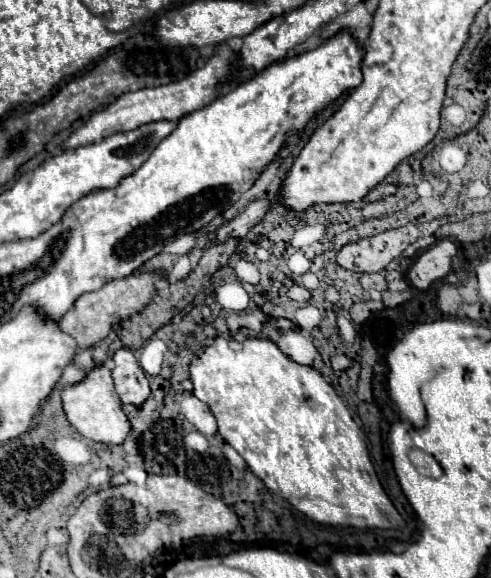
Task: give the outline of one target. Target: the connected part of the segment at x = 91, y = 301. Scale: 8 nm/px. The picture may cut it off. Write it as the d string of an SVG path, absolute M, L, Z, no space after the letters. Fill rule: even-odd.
M138 270L136 274L130 274L126 278L112 280L108 284L104 284L102 288L80 296L74 302L74 306L60 318L60 328L64 332L72 334L82 348L90 348L92 344L104 340L114 324L128 320L136 312L142 312L156 296L156 292L158 292L156 284L162 280L164 280L162 272L142 272L142 270Z

